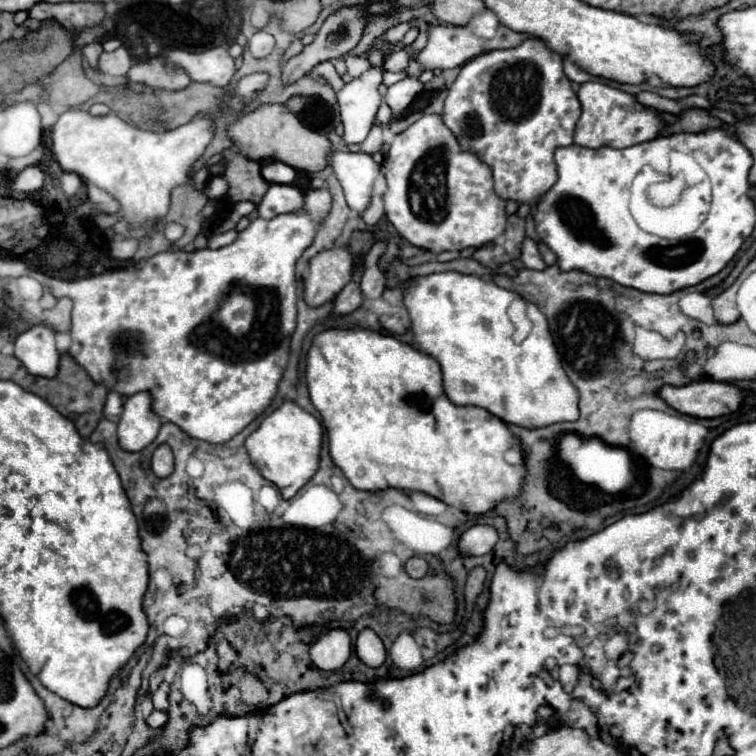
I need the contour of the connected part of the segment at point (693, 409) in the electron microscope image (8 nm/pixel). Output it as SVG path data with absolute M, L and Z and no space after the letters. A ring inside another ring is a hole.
M694 381L686 387L662 387L660 397L680 413L714 419L738 411L746 399L746 391L738 389L732 383L720 381Z

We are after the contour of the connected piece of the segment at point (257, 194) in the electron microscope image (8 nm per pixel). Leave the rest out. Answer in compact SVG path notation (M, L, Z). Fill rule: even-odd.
M230 149L224 151L224 161L226 161L224 179L230 183L230 193L226 203L232 205L242 199L260 203L270 187L270 183L260 175L260 163L250 161Z

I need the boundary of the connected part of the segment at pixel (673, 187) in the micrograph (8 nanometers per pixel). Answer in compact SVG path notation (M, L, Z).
M674 177L674 179L668 179L668 181L660 183L656 187L656 191L650 189L648 195L658 207L670 207L680 199L682 191L684 191L684 179L682 177Z

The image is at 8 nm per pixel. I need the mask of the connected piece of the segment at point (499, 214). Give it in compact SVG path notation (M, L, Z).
M440 115L422 117L406 127L402 133L394 135L390 143L388 157L384 161L386 191L382 195L386 219L394 225L398 235L410 245L442 253L442 251L462 251L466 247L482 247L504 233L506 227L506 199L498 197L494 191L492 169L470 151L462 151L458 139L444 125Z

